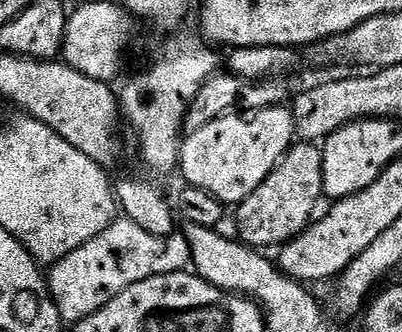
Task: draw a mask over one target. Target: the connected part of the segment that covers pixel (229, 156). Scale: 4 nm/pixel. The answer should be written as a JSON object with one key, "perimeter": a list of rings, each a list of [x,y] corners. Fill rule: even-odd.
{"perimeter":[[[286,107],[263,108],[248,115],[248,120],[242,120],[237,115],[224,115],[196,133],[188,135],[182,141],[177,165],[178,171],[183,171],[190,187],[205,190],[225,206],[238,206],[245,198],[249,198],[249,194],[253,194],[253,190],[257,190],[257,186],[261,186],[261,182],[265,182],[265,178],[269,178],[269,174],[282,162],[284,154],[291,149],[297,136],[294,115]]]}

